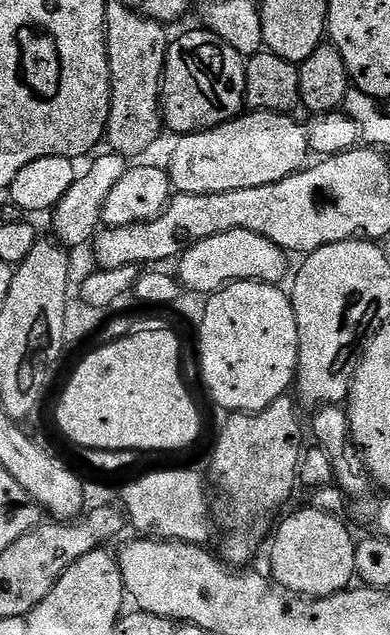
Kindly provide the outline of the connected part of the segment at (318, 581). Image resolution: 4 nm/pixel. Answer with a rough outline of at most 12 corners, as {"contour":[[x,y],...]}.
{"contour":[[305,508],[275,527],[271,577],[326,599],[353,585],[357,539]]}

